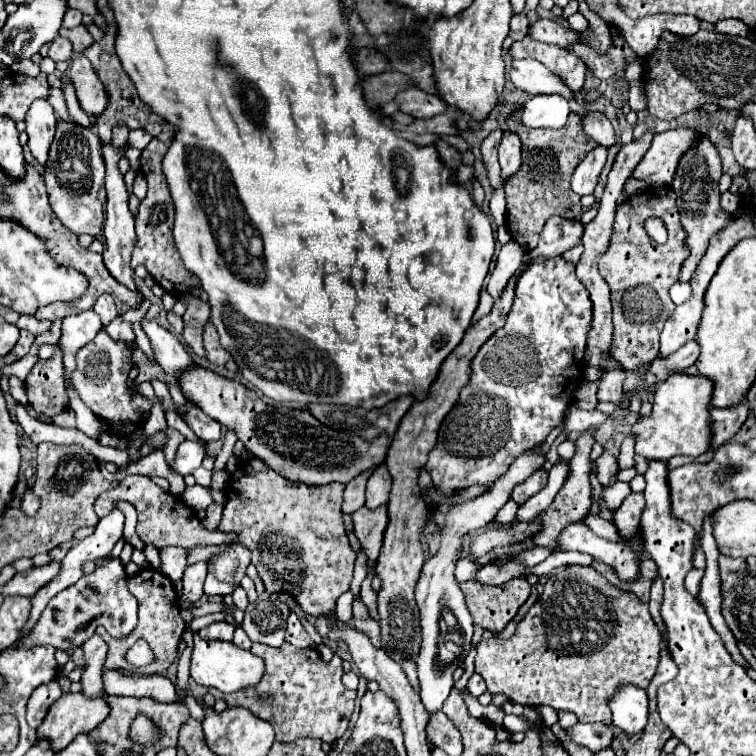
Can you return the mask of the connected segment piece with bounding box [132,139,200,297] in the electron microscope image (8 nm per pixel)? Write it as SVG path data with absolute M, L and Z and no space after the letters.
M152 139L152 141L148 143L148 147L142 151L142 173L144 173L144 177L146 177L146 181L148 181L148 195L140 201L138 215L136 215L136 235L138 235L138 243L136 243L136 249L134 249L134 253L132 253L132 267L144 265L144 267L148 269L148 273L156 279L156 283L158 283L164 291L168 291L168 293L172 293L172 295L176 295L176 297L182 297L182 295L186 295L188 291L192 291L194 287L198 287L200 283L196 281L196 277L192 277L192 275L184 269L184 265L182 265L182 261L180 261L180 257L178 257L178 253L176 253L176 249L174 249L174 245L172 245L174 205L172 205L170 193L168 193L168 185L166 185L166 179L164 179L164 173L162 173L162 157L164 157L166 151L168 151L168 145L162 143L162 141L158 141L158 139Z

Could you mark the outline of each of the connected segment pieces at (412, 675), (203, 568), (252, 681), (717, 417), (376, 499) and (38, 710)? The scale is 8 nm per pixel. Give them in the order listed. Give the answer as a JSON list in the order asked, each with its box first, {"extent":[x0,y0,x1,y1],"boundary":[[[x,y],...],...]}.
[{"extent":[402,661,420,693],"boundary":[[[402,661],[402,669],[404,669],[410,685],[412,685],[414,691],[418,693],[418,691],[420,691],[420,689],[418,689],[420,683],[418,683],[418,675],[416,675],[416,665],[414,665],[414,661]]]},{"extent":[182,561,208,603],"boundary":[[[200,561],[190,565],[184,571],[182,585],[184,585],[184,599],[186,603],[196,603],[202,597],[202,587],[204,587],[204,577],[208,575],[208,561]]]},{"extent":[190,632,264,693],"boundary":[[[198,632],[193,633],[192,665],[190,665],[190,677],[204,687],[216,687],[222,693],[234,693],[240,689],[248,689],[252,685],[258,685],[264,677],[264,659],[256,657],[254,653],[240,649],[234,643],[226,641],[204,641],[200,639]]]},{"extent":[710,401,748,451],"boundary":[[[742,401],[736,407],[712,409],[710,417],[712,417],[712,429],[714,429],[712,433],[712,451],[714,451],[738,433],[738,429],[748,417],[748,405]]]},{"extent":[365,464,392,509],"boundary":[[[383,464],[368,479],[368,489],[366,489],[368,501],[365,506],[369,509],[375,509],[386,504],[388,497],[390,497],[391,485],[392,479],[386,465]]]},{"extent":[26,679,62,729],"boundary":[[[52,679],[50,683],[40,685],[30,701],[28,701],[28,709],[26,709],[26,721],[32,729],[38,729],[38,725],[42,723],[42,719],[46,717],[50,705],[62,695],[62,687],[58,685],[58,679]]]}]

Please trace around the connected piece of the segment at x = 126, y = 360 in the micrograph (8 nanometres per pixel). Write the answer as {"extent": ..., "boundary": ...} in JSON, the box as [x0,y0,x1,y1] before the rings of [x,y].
{"extent":[72,329,150,421],"boundary":[[[102,329],[92,343],[84,345],[76,353],[76,371],[72,375],[72,385],[76,387],[80,399],[94,411],[94,415],[106,421],[142,421],[140,413],[150,411],[150,399],[144,395],[130,395],[128,393],[128,375],[132,371],[130,351],[124,343],[112,341],[108,333]]]}

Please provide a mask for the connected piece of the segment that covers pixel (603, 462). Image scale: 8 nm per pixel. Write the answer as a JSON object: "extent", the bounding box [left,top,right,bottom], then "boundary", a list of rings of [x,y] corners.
{"extent":[596,451,618,485],"boundary":[[[604,451],[602,457],[600,457],[596,463],[598,463],[598,481],[600,481],[600,485],[608,485],[610,479],[612,479],[612,477],[616,475],[616,471],[618,471],[618,461],[616,461],[616,457]]]}

